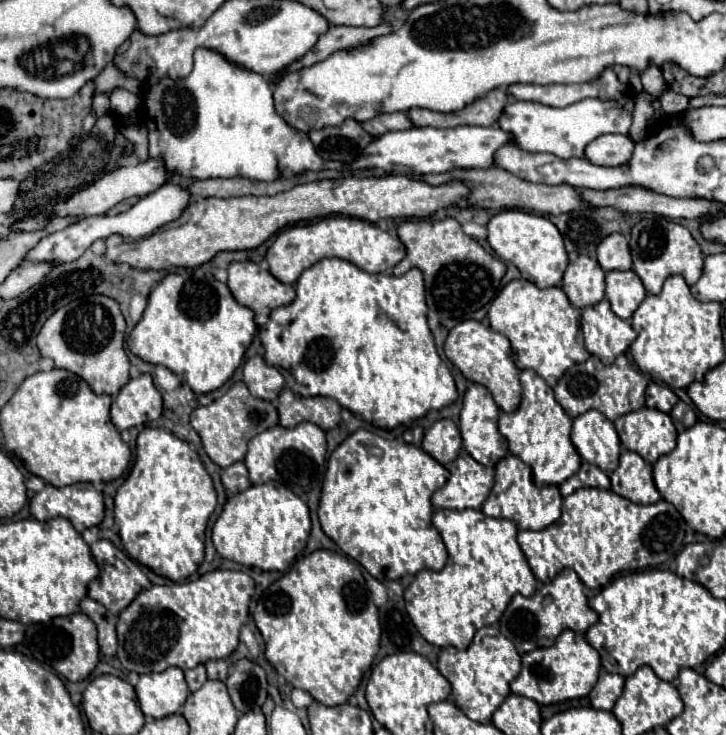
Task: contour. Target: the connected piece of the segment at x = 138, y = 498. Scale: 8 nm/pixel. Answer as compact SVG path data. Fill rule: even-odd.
M144 428L136 442L136 462L126 482L114 498L114 520L118 524L123 549L142 566L152 568L158 576L182 582L192 576L204 560L204 532L208 518L216 508L216 490L210 474L204 470L200 456L174 434L160 428Z

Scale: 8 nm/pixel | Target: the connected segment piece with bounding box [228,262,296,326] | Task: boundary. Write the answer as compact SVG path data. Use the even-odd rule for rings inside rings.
M232 262L228 266L228 288L242 306L256 312L256 324L260 326L268 322L274 308L296 298L292 286L282 284L254 262Z

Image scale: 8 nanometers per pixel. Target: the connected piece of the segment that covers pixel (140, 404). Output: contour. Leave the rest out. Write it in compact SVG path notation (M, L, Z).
M142 374L132 378L116 396L110 414L118 430L156 420L162 414L162 396L154 386L152 376Z

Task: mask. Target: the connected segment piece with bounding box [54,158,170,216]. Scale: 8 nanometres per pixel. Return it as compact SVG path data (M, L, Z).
M146 160L140 162L136 166L122 166L110 174L106 174L104 178L96 180L94 184L90 184L88 188L76 192L74 196L70 196L66 202L58 202L54 206L54 212L58 216L98 216L98 214L106 214L112 206L116 206L118 202L122 202L124 198L130 196L148 196L152 194L156 188L160 188L166 180L170 178L170 172L164 168L162 160Z

